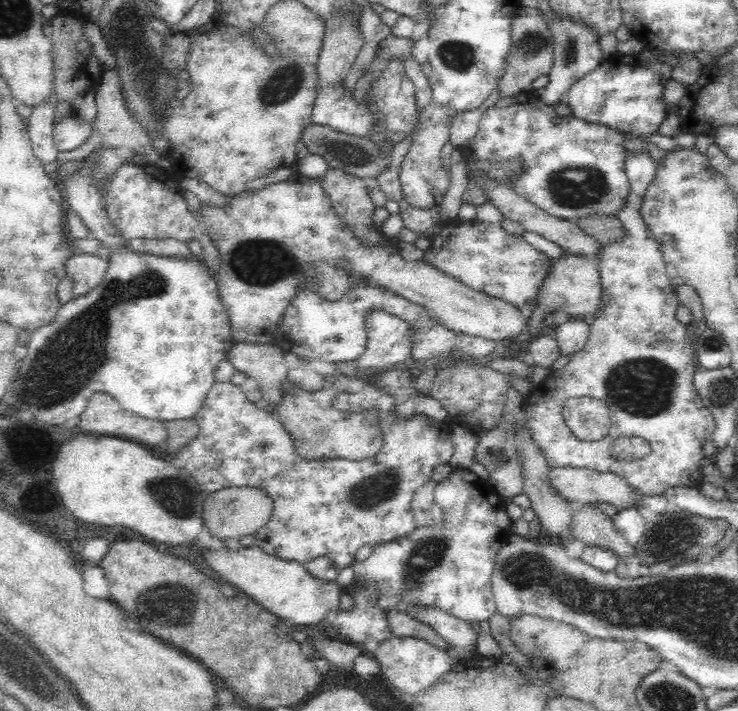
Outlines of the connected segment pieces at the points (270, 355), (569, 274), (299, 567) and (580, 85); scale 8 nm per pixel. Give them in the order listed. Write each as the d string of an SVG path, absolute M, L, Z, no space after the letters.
M274 342L234 344L226 360L230 360L238 372L244 372L248 378L258 380L260 394L268 404L274 406L282 400L282 382L288 378L288 366L284 352L274 346Z
M566 254L564 258L552 260L550 274L546 276L546 282L542 282L542 286L538 290L538 306L536 306L534 314L530 314L532 322L528 322L526 328L528 328L528 332L538 334L542 330L544 316L546 314L550 316L552 312L554 314L566 312L574 320L582 320L582 322L592 324L598 314L598 308L602 308L602 280L600 280L598 264L592 262L590 258L584 258L584 256Z
M222 548L222 552L204 552L204 558L208 566L226 578L230 586L240 588L244 594L248 594L252 600L264 606L268 612L280 616L282 620L288 620L298 626L312 626L320 624L328 614L334 614L340 606L340 598L344 594L344 588L340 588L336 582L324 582L308 574L304 564L298 562L286 562L282 558L272 558L262 552L262 548L238 548L238 552L232 552L228 548Z
M616 52L568 90L566 104L572 108L574 118L610 126L624 136L632 134L650 138L652 134L658 134L664 118L674 112L672 106L666 106L662 100L662 92L672 80L672 72L674 68L666 62L644 60L640 54Z

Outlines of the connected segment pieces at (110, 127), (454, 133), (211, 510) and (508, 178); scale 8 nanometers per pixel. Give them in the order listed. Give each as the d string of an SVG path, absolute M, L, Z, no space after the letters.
M104 70L104 72L102 72L102 80L100 80L100 84L98 84L98 88L96 88L96 108L98 108L98 116L96 116L96 120L92 120L92 134L90 134L90 138L88 138L80 148L68 150L68 152L60 152L54 162L44 164L44 170L46 170L48 176L56 176L56 172L60 170L60 166L66 164L66 162L70 162L70 160L80 160L80 162L82 162L82 160L88 160L88 156L90 156L92 152L96 152L98 148L112 148L112 150L128 148L128 150L132 150L134 154L142 154L142 156L146 158L146 164L150 164L150 166L162 170L164 174L170 174L170 176L172 176L172 172L174 172L172 160L160 156L160 154L152 148L150 136L148 136L146 130L142 128L142 124L140 124L138 120L134 120L132 110L126 106L126 100L124 100L124 94L122 94L122 86L120 86L120 80L118 80L118 76L116 76L114 70Z
M494 90L490 94L490 98L482 104L482 108L468 110L468 112L458 112L454 116L454 122L452 122L452 128L450 128L450 144L454 148L466 146L466 142L470 142L474 138L474 134L478 134L482 112L486 112L488 108L492 108L498 100L500 100L500 92Z
M226 488L206 496L206 506L202 516L206 528L220 540L224 542L228 538L240 540L242 536L256 534L258 530L262 530L262 526L266 526L274 518L274 500L258 488Z
M510 158L510 160L468 160L466 162L466 174L468 174L468 188L462 196L462 202L474 204L476 208L480 208L482 204L490 202L488 194L484 192L484 188L470 176L474 174L482 174L484 178L488 178L490 182L498 182L504 186L512 188L512 182L522 176L524 172L524 162L522 158Z

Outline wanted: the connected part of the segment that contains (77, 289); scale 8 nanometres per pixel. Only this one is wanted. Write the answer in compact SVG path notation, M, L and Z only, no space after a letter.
M76 252L72 258L66 260L66 276L72 278L74 282L72 288L74 300L78 296L86 296L90 290L102 284L108 272L108 262L110 258L100 258L98 254L84 254L84 252Z

